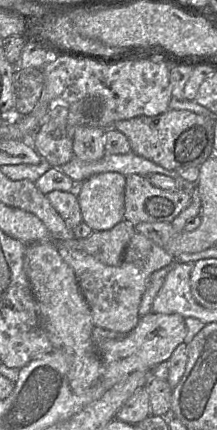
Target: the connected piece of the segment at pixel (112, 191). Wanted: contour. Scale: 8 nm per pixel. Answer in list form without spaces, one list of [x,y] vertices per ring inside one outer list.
[[[118,172],[99,173],[79,183],[82,218],[92,231],[109,230],[124,221],[125,183]]]

